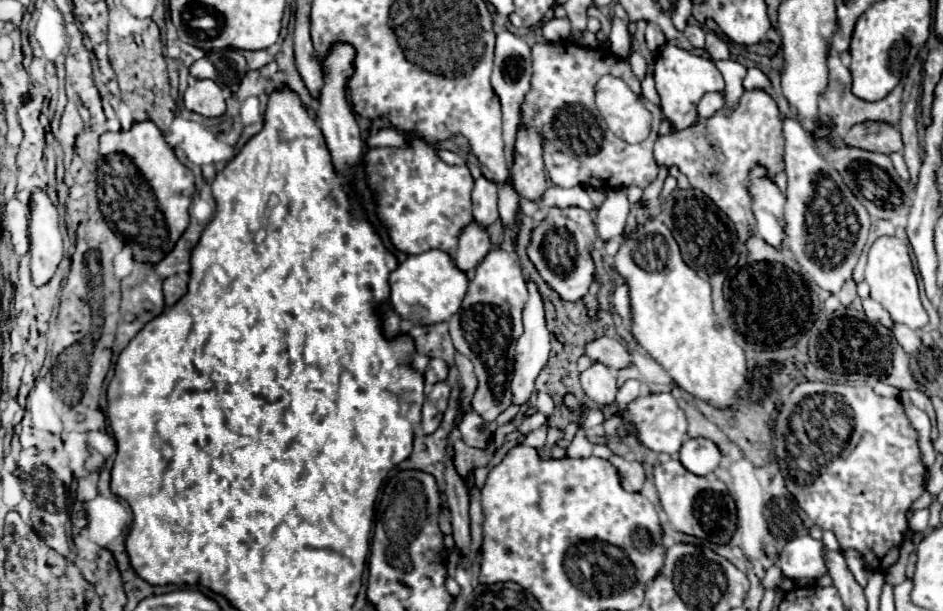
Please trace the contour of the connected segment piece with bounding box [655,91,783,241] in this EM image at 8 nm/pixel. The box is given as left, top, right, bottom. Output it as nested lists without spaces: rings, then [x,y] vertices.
[[[745,91],[743,93],[743,97],[741,97],[741,101],[739,101],[739,107],[735,109],[735,113],[731,115],[731,117],[725,117],[723,115],[723,111],[717,111],[711,119],[697,119],[691,127],[687,127],[687,129],[683,129],[683,131],[671,131],[669,135],[665,135],[665,137],[659,137],[657,139],[657,143],[655,143],[655,161],[659,163],[659,165],[667,165],[667,167],[671,167],[671,165],[677,165],[687,177],[689,177],[689,181],[691,181],[691,185],[695,187],[695,189],[699,189],[699,191],[703,191],[705,195],[709,195],[715,203],[717,203],[717,207],[721,209],[721,211],[725,211],[727,213],[727,217],[735,223],[735,227],[737,227],[737,233],[739,233],[739,239],[741,241],[745,241],[747,237],[751,237],[753,235],[753,213],[751,213],[751,197],[749,197],[749,191],[747,191],[747,171],[755,165],[755,163],[761,163],[761,165],[765,165],[767,167],[767,171],[769,171],[769,177],[775,177],[775,173],[777,171],[781,171],[783,169],[783,135],[781,135],[781,113],[779,113],[779,109],[777,109],[777,105],[775,105],[775,101],[769,97],[769,93],[765,93],[765,91]]]

